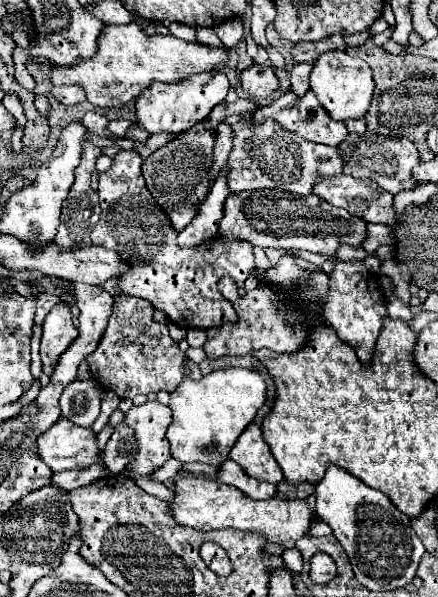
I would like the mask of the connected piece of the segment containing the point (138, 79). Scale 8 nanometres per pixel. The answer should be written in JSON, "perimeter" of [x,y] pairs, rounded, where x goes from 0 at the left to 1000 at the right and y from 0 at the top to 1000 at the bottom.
{"perimeter":[[[311,37],[279,44],[242,40],[233,60],[224,60],[224,87],[210,97],[178,101],[178,107],[164,107],[160,114],[114,107],[110,134],[123,144],[142,141],[187,144],[205,174],[228,181],[256,181],[315,164],[342,144],[347,134],[397,137],[452,121],[489,117],[493,111],[507,111],[511,101],[516,101],[511,80],[438,74],[370,57],[338,60]]]}

